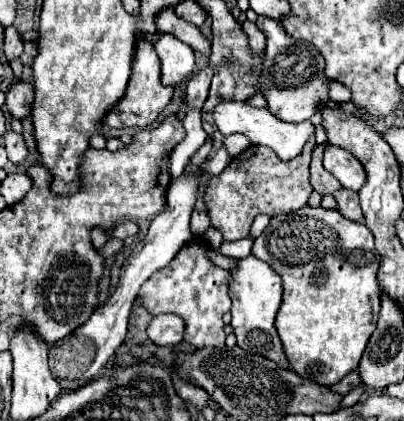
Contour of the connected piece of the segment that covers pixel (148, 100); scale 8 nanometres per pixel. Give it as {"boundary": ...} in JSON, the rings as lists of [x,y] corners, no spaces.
{"boundary":[[[138,38],[136,40],[136,48],[134,48],[132,74],[130,74],[130,82],[128,82],[126,94],[112,108],[112,112],[104,118],[104,124],[110,126],[110,128],[146,128],[166,108],[166,104],[172,98],[172,90],[174,88],[162,86],[162,82],[160,82],[160,60],[158,60],[158,56],[154,52],[152,42],[144,42],[144,38]]]}

